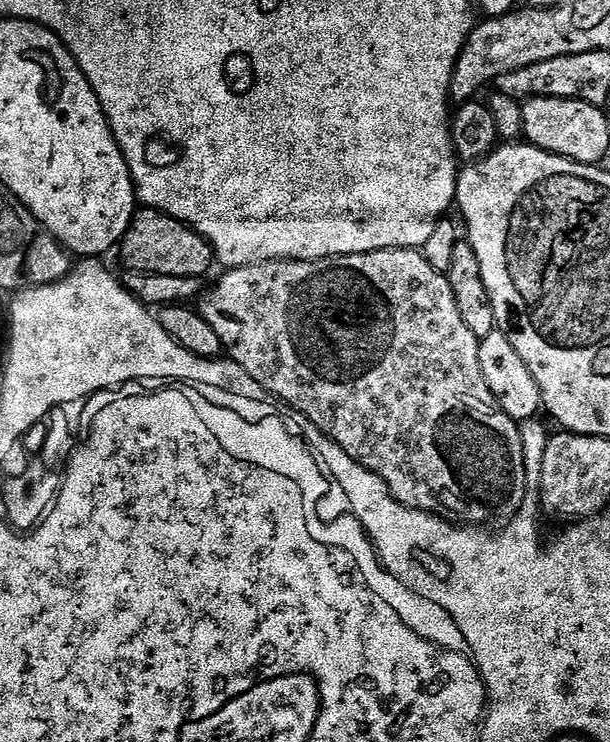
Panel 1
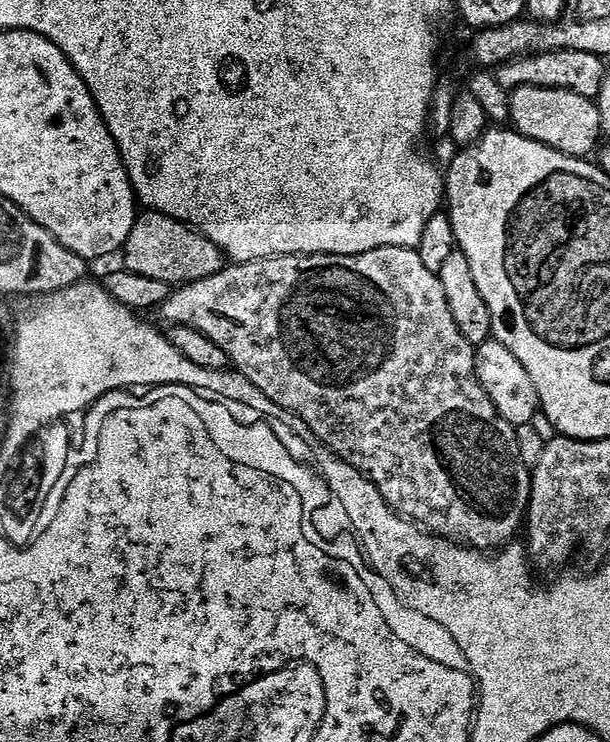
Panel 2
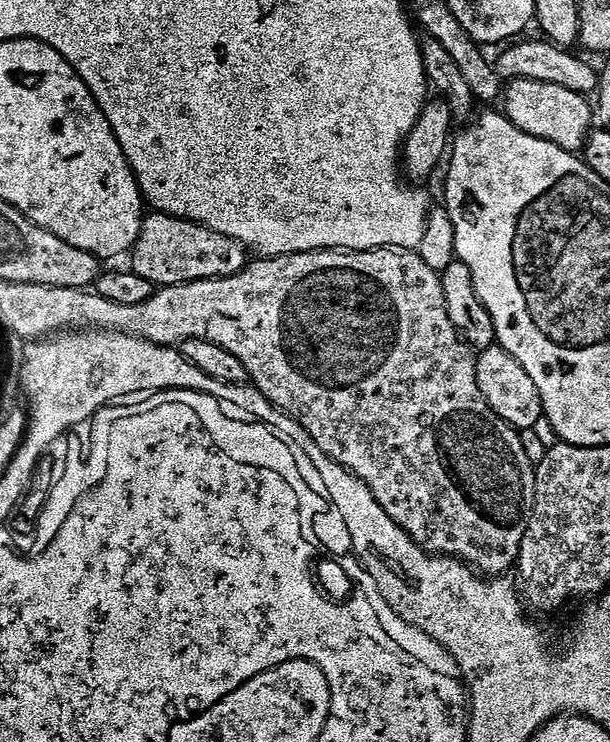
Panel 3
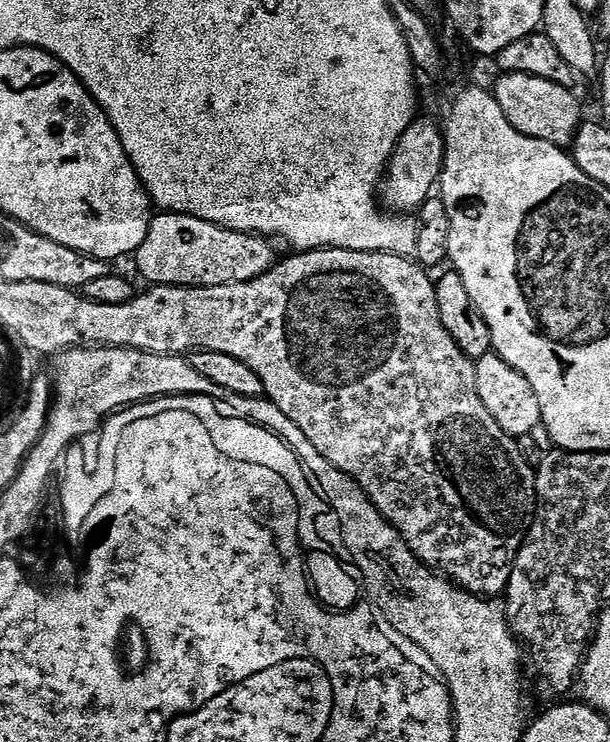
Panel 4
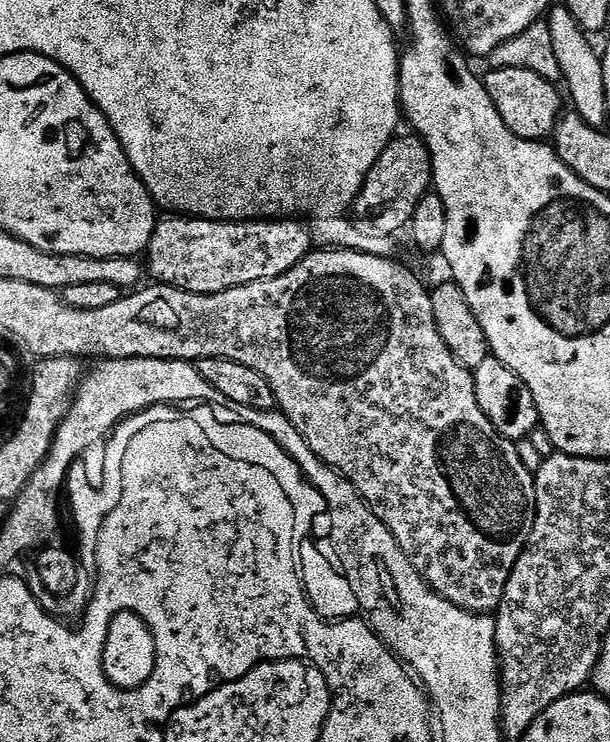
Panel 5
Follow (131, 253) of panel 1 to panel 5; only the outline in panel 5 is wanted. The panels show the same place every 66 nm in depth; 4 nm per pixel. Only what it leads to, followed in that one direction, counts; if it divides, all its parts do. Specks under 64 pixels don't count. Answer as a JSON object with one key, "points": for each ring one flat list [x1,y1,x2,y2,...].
{"points":[[168,214,157,223,154,234,150,238,146,249,146,257,148,256,148,264,146,260,146,272,153,277,151,278,158,284,169,284,172,288,180,288,184,292,193,292,194,294,218,294,225,292,231,288,238,286,246,286,250,282,262,282,266,278,278,278,278,274,286,274,286,270,290,270,294,266,298,266,298,262,302,262,302,258,306,258,308,253,314,248,314,232,311,227,308,228,303,219,300,218,257,218,255,220,201,220,195,216,185,216,183,214]]}

